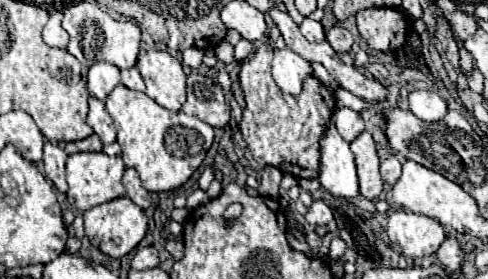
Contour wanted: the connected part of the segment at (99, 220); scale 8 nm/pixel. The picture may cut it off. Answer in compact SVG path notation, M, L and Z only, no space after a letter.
M118 197L118 199L112 199L108 203L88 209L84 213L84 229L86 229L86 237L90 239L94 247L118 259L118 257L128 255L144 239L148 230L148 218L144 215L144 210L134 201L130 201L128 197Z

